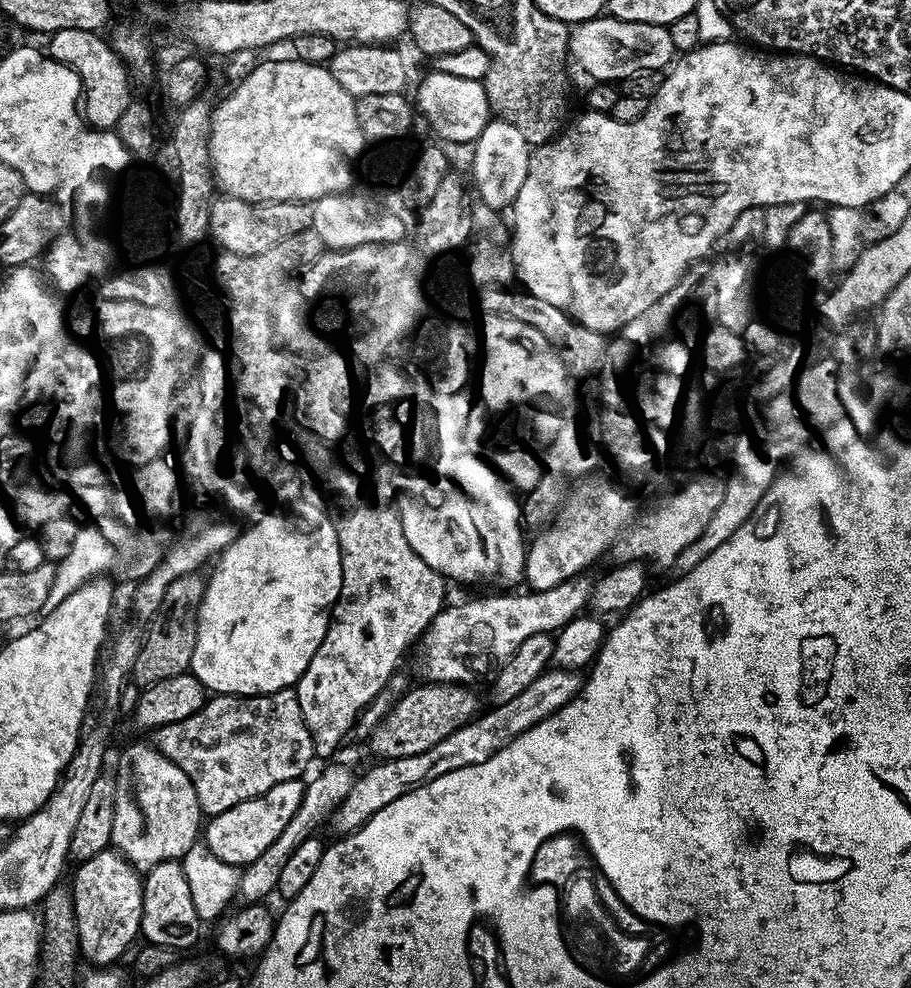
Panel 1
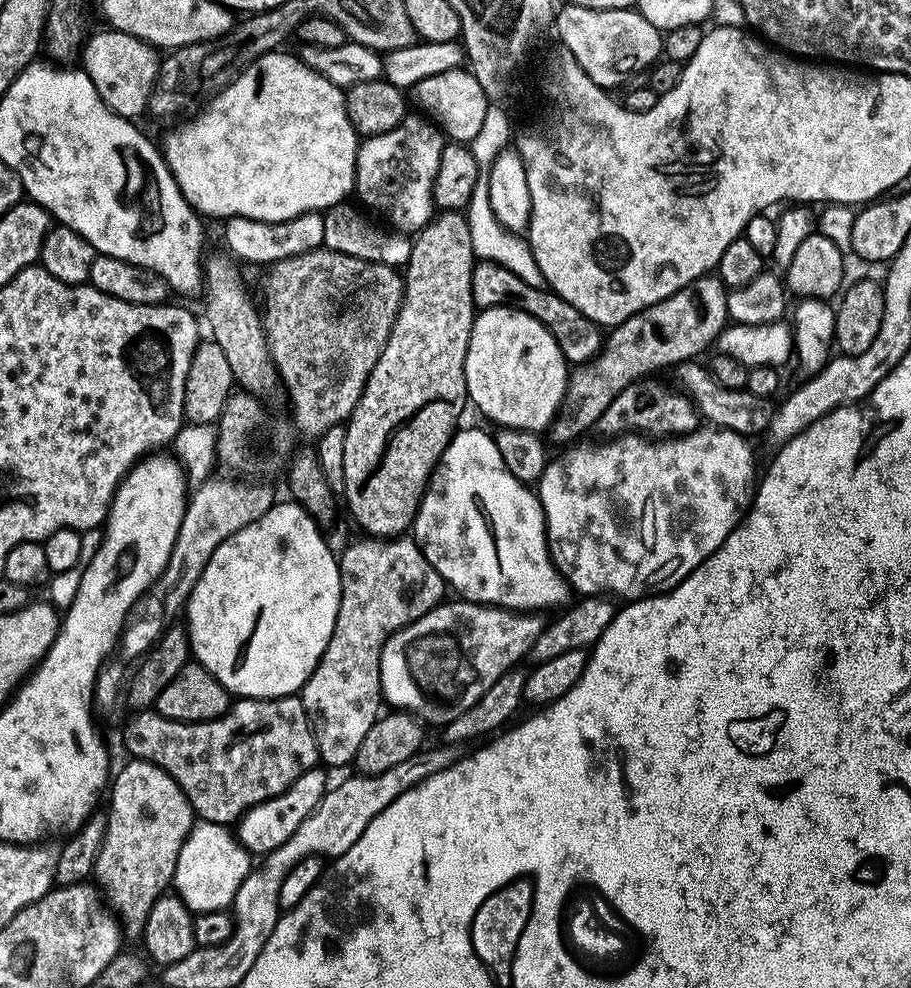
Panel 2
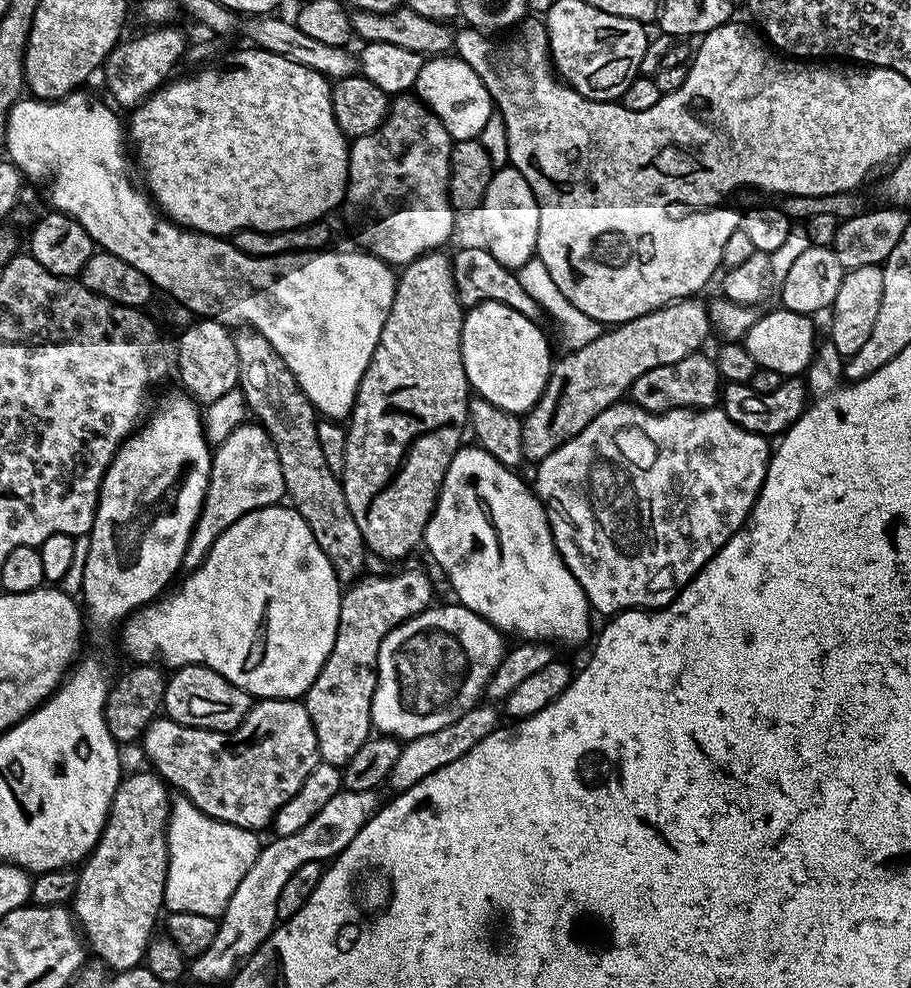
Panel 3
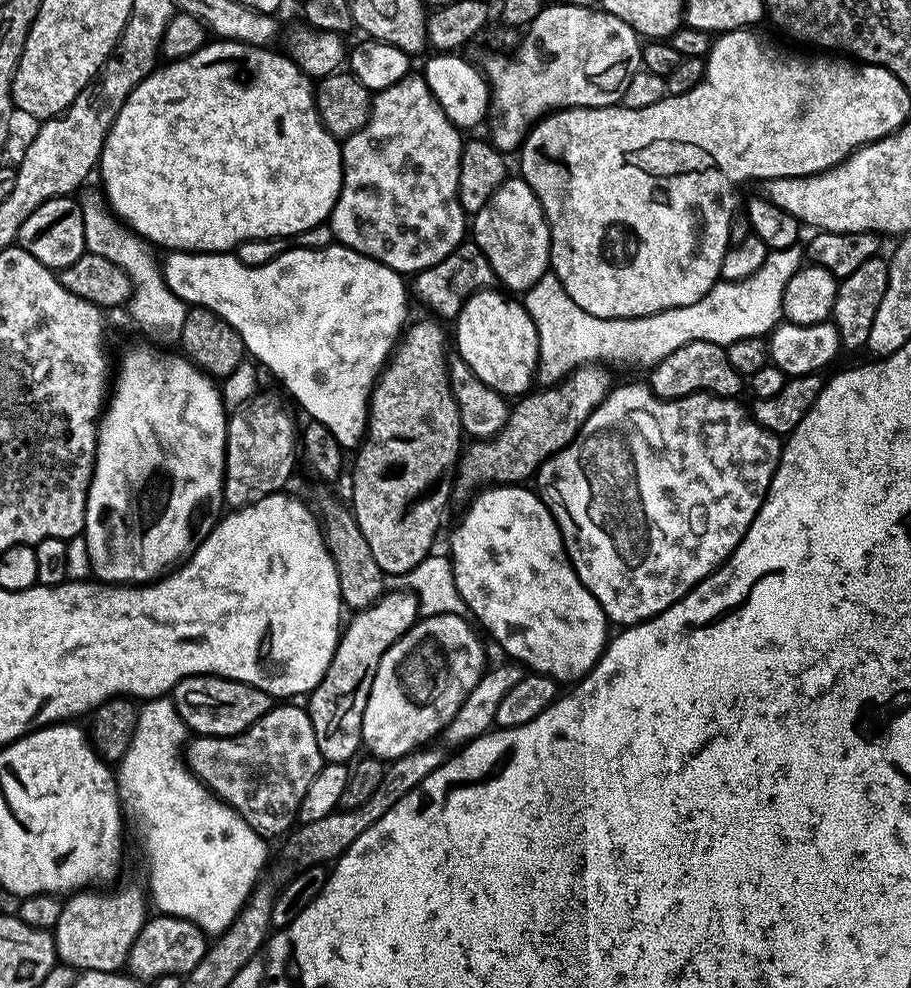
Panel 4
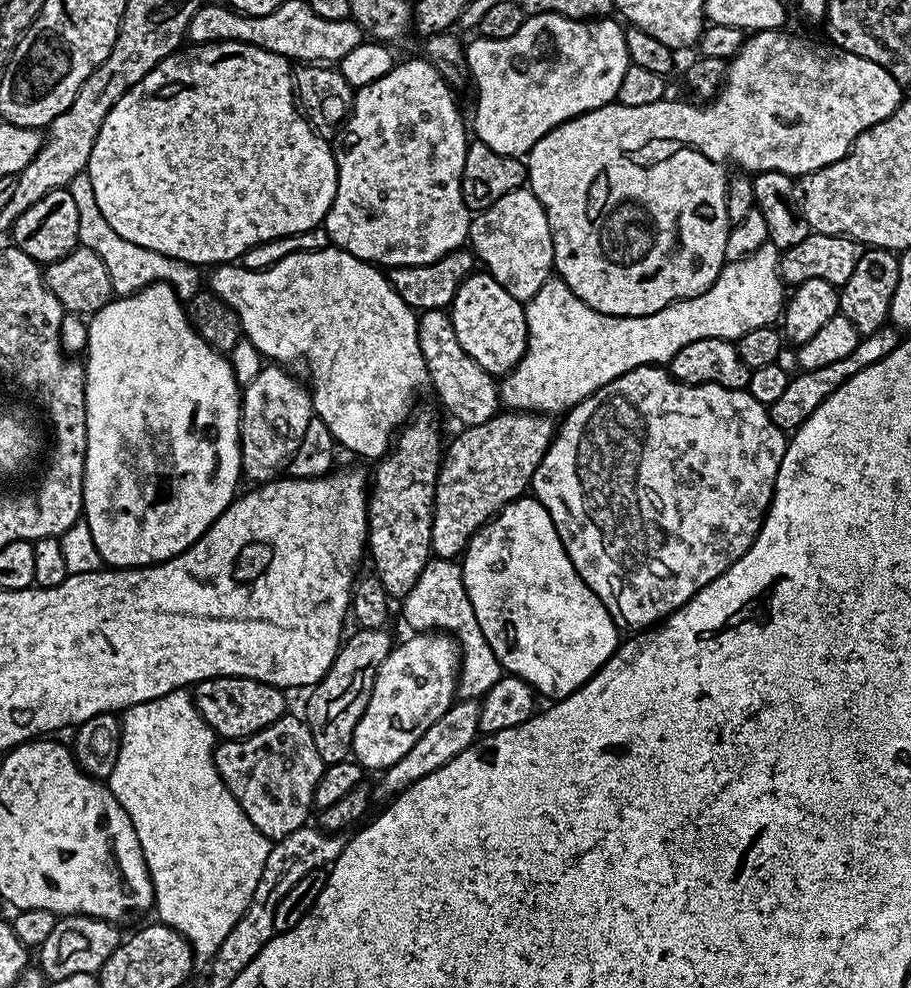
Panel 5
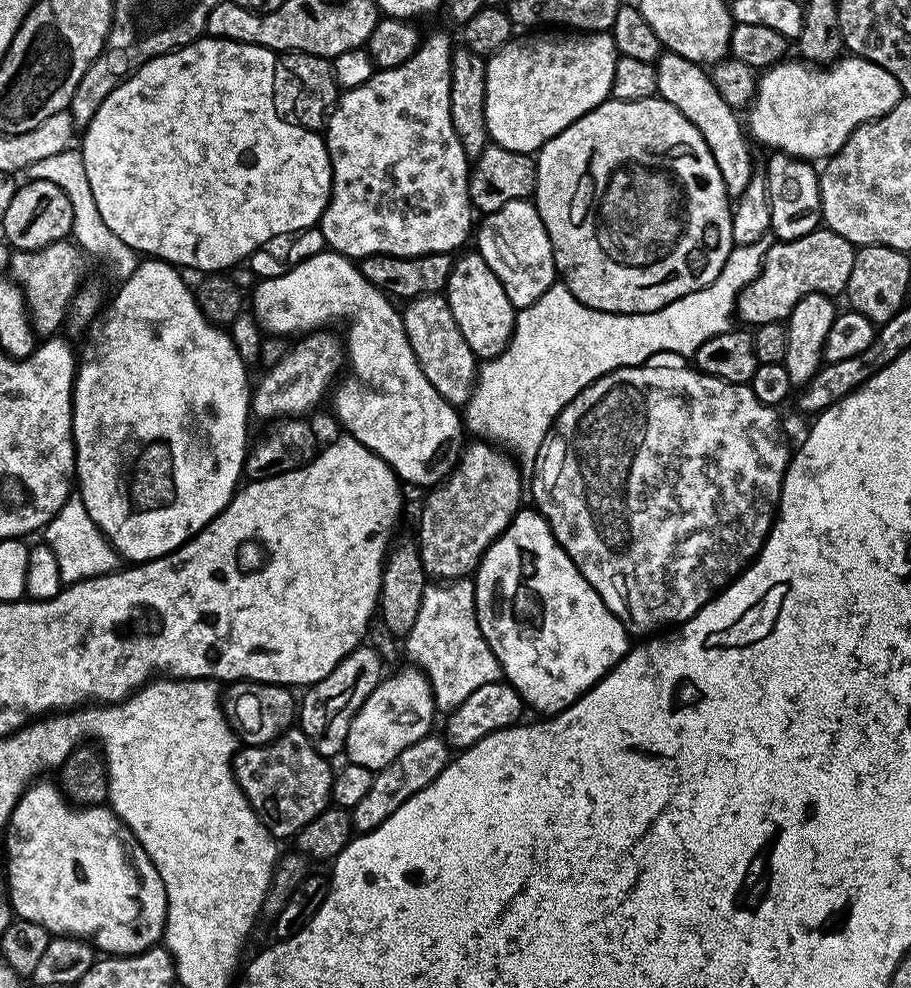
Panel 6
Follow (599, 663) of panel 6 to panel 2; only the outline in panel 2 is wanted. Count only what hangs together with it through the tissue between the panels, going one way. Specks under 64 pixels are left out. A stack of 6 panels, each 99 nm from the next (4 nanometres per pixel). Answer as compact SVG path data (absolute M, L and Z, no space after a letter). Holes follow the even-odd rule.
M461 427L452 437L428 479L428 488L420 499L410 532L426 562L430 562L445 585L465 601L529 614L543 613L543 608L560 610L569 603L570 585L548 553L548 531L539 495L506 470L495 439L480 428Z

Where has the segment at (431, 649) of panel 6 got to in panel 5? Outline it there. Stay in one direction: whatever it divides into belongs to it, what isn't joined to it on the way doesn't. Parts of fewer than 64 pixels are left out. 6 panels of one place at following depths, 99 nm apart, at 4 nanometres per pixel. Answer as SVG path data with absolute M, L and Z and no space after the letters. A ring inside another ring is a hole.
M433 558L429 560L418 582L410 594L403 597L402 612L411 631L424 634L438 632L451 634L461 651L461 661L457 675L457 697L461 700L479 699L500 681L504 675L497 656L490 650L478 620L474 617L466 594L463 567L455 560Z

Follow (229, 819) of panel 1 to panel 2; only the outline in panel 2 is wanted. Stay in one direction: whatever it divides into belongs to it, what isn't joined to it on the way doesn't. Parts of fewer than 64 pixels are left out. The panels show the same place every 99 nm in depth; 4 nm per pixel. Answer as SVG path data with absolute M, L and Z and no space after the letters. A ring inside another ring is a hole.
M320 766L306 770L306 774L299 776L285 792L266 802L256 804L249 812L245 812L234 828L234 835L241 846L249 854L257 854L256 852L267 854L278 846L282 846L282 842L286 842L286 838L290 838L290 834L294 834L294 830L298 830L298 826L302 826L302 822L306 822L306 818L310 818L310 814L316 809L318 802L322 802L325 792L330 787L330 779L328 780L327 774L329 775Z

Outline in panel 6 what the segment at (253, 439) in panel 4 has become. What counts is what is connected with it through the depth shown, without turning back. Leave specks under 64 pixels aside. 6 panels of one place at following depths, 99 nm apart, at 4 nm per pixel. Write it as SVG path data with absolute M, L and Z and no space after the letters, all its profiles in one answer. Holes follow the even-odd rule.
M317 330L301 335L293 343L297 344L289 352L287 349L257 384L255 381L250 392L250 412L255 419L257 416L263 422L271 422L281 418L300 418L308 414L304 412L310 411L324 395L329 395L334 381L341 375L340 367L345 367L346 344L341 333L339 336L336 332L328 331L332 330Z

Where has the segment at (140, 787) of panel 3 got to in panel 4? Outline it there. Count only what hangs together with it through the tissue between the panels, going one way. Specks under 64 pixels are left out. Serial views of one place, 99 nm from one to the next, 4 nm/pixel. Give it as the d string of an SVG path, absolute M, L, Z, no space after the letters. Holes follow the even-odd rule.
M120 888L109 896L104 890L71 893L64 900L64 909L54 929L57 961L80 972L121 971L128 963L134 938L138 938L144 921L150 916L145 889L140 888Z

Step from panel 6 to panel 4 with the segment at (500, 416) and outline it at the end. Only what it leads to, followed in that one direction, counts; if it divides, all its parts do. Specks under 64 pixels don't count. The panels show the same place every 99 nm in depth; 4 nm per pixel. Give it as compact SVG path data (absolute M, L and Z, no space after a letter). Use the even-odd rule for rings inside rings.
M796 246L773 248L763 266L748 277L741 280L721 279L703 298L690 306L655 312L653 316L635 316L633 320L611 320L586 314L582 306L569 298L555 274L545 274L522 296L524 309L532 316L540 339L540 361L536 363L535 379L541 385L555 386L575 368L586 364L637 364L643 370L650 370L662 362L666 354L691 340L727 346L738 342L738 338L767 337L781 323L784 315L782 294L786 294L786 282L790 282L802 266L802 252L798 249Z

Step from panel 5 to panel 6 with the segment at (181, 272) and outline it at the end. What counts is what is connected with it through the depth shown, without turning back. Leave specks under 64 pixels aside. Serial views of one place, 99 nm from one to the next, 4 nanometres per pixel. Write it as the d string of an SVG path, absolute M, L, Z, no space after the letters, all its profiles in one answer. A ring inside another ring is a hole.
M69 148L66 151L54 154L53 157L42 158L41 161L34 162L33 166L23 167L16 174L23 183L30 181L54 182L70 199L72 228L70 236L76 246L89 257L94 256L104 260L118 282L123 282L134 274L134 270L137 269L140 261L139 253L136 253L132 247L126 246L103 221L97 203L94 202L90 182L86 179L86 166L79 149Z

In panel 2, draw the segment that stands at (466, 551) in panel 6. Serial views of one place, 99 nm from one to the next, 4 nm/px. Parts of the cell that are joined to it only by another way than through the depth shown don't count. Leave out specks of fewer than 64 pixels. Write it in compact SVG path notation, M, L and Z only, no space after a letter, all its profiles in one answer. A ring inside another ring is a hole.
M719 275L699 276L693 284L687 284L682 290L615 325L609 336L607 333L596 359L577 364L569 371L564 401L552 419L552 427L547 429L547 439L564 444L560 446L579 441L587 428L595 429L606 406L610 406L626 386L660 374L663 368L675 369L684 360L696 360L699 352L711 344L713 347L730 320L727 296Z

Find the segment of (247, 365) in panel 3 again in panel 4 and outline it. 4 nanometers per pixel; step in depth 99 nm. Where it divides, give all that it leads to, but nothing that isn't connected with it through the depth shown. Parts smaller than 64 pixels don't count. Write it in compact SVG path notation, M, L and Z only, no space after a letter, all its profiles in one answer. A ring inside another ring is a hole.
M328 494L320 495L316 504L314 503L317 517L321 522L321 532L324 534L324 544L327 546L328 552L335 563L335 572L338 574L339 594L341 603L352 612L357 612L362 609L368 609L374 602L380 600L384 595L384 572L378 566L378 562L374 559L374 554L370 551L370 546L367 545L366 538L362 535L362 530L358 528L357 520L352 514L351 507L344 501L340 502L336 497Z

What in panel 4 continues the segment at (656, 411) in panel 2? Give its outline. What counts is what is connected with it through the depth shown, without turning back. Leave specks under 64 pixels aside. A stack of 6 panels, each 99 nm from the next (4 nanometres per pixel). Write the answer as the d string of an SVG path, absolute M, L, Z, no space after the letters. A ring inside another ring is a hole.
M691 340L678 350L666 354L662 362L658 362L647 373L646 383L652 393L663 400L677 400L683 396L693 396L695 392L708 392L712 396L739 397L740 387L745 387L745 377L730 366L730 358L726 358L724 348L714 342Z

